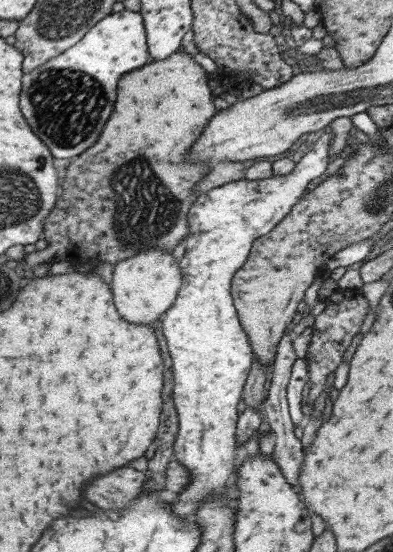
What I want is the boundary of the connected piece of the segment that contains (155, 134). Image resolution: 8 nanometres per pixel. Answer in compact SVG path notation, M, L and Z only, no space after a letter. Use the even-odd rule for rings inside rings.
M184 49L175 51L169 58L150 61L147 67L129 71L119 79L117 103L111 119L105 123L103 135L97 139L97 143L77 155L77 159L68 166L54 208L43 221L43 238L48 243L47 251L41 251L39 259L29 261L29 265L51 264L55 269L76 268L86 263L92 266L100 263L117 265L122 259L149 249L172 252L178 243L187 239L189 208L199 195L194 187L211 171L211 167L208 163L198 161L195 165L191 165L191 161L189 165L181 165L185 161L181 157L197 141L209 119L216 114L215 106L211 103L215 95L211 95L207 71ZM133 173L155 173L165 179L133 177Z

